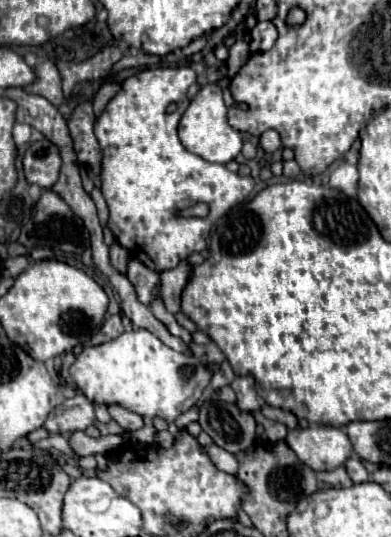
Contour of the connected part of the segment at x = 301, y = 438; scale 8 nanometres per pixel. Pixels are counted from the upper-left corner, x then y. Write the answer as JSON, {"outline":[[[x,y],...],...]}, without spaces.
{"outline":[[[318,425],[318,427],[306,427],[306,429],[292,429],[286,435],[286,443],[290,449],[316,471],[330,471],[350,457],[352,445],[348,435],[332,425]]]}

